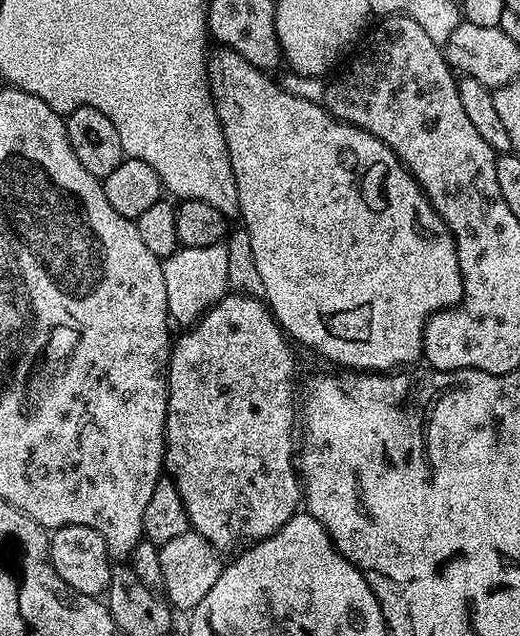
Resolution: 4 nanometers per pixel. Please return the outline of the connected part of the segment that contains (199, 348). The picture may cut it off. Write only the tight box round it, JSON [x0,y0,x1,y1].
[164,293,302,552]

